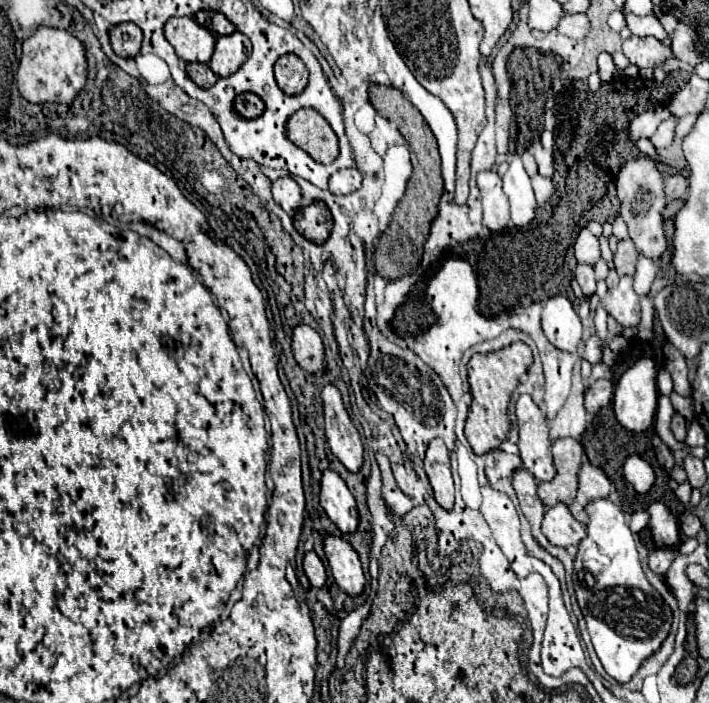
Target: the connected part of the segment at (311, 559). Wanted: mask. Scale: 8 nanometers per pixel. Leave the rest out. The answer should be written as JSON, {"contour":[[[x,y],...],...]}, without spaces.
{"contour":[[[311,551],[311,553],[305,555],[303,567],[305,567],[305,575],[307,575],[307,579],[309,579],[309,583],[311,583],[313,587],[323,587],[323,585],[325,585],[325,579],[327,579],[325,567],[323,567],[323,563],[321,563],[321,559],[317,557],[315,551]]]}

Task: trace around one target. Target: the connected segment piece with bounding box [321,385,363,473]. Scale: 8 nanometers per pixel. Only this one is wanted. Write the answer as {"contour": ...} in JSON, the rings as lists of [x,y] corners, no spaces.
{"contour":[[[325,385],[321,399],[325,407],[327,443],[333,455],[347,467],[347,471],[357,473],[363,465],[363,443],[357,427],[345,411],[341,393],[333,385]]]}

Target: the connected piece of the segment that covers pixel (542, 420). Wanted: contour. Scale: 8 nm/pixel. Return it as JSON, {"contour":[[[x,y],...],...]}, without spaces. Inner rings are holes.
{"contour":[[[531,395],[519,397],[517,417],[519,417],[519,451],[525,469],[533,473],[535,479],[551,481],[557,471],[551,457],[547,417],[535,405]]]}

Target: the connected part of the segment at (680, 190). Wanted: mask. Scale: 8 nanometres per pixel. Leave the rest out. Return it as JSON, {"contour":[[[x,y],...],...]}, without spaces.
{"contour":[[[673,175],[673,177],[669,177],[665,181],[665,193],[669,195],[669,201],[679,199],[679,197],[685,197],[687,187],[689,187],[689,181],[683,175]]]}

